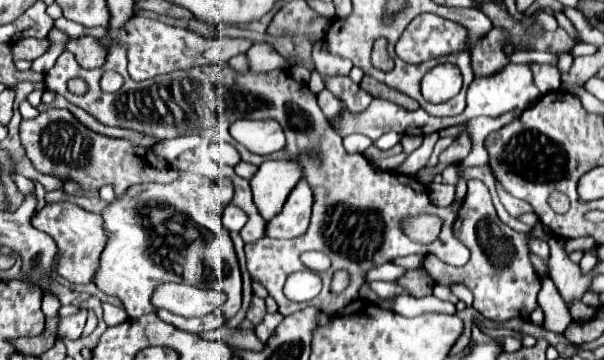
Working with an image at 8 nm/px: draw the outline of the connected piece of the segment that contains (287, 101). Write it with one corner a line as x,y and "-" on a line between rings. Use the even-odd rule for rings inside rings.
119,43
107,47
107,65
117,65
117,71
121,67
119,73
123,75
125,83
119,93
101,91
99,79
101,71
105,69
83,69
71,52
63,52
53,69
45,73
45,85
49,91
63,95
69,103
81,107
103,125
133,129
157,141
197,133
207,137
221,137
223,141
233,145
229,125
237,119
275,119
281,123
287,137
287,147
283,153
241,155
243,161
253,165
259,165
259,159
283,159
287,155
299,157
299,161
303,163
303,179
309,181
315,193
313,215
305,235
301,235
299,239
263,237
253,245
245,245
247,269
251,277
257,279
277,301
281,315
291,315
303,307
319,307
319,311
327,315
337,313
341,307
351,303
351,299
355,299
359,287
365,283
363,277
371,267
383,265
395,257
413,253
423,257
435,255
443,263
455,267
461,267
469,261
469,249
453,235
453,223
457,219
459,205
449,205
445,209
435,207
429,201
427,187
415,177
375,169
363,155
347,153
341,137
333,131
323,111
319,109
317,97
307,89
307,85
297,83
287,69
275,69
269,73
237,73
229,67
229,63
215,63
211,67
193,67
187,71
157,75
149,81
133,81
127,73
127,47
-
71,77
83,77
89,83
89,93
85,97
69,93
67,81
-
423,213
437,215
443,221
439,237
429,245
413,243
401,227
403,219
-
305,251
321,251
329,255
331,267
319,273
319,277
323,279
323,291
319,293
319,297
309,303
291,303
283,295
283,285
291,273
305,269
299,259
-
335,271
347,271
351,279
347,289
341,293
333,293
329,289

